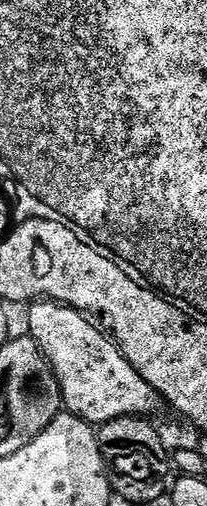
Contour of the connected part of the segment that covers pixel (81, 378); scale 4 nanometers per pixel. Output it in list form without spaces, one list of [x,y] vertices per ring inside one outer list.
[[[54,299],[35,301],[26,308],[29,319],[30,338],[37,341],[37,345],[45,353],[45,357],[51,363],[53,373],[59,382],[59,388],[63,394],[64,408],[78,419],[92,425],[102,425],[113,421],[117,417],[126,415],[150,416],[150,411],[155,411],[161,404],[159,392],[150,387],[133,369],[130,361],[119,352],[119,347],[110,335],[99,330],[98,326],[81,311],[74,311],[63,303],[56,303]]]

